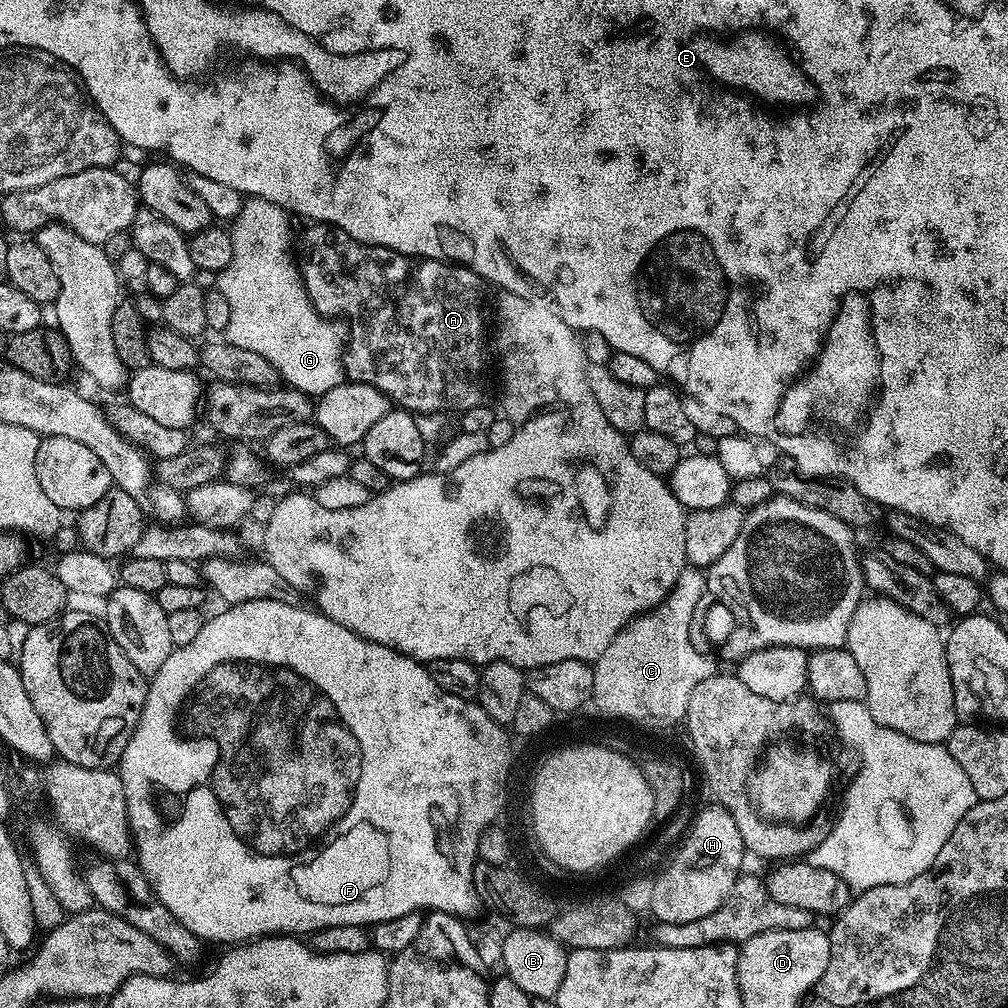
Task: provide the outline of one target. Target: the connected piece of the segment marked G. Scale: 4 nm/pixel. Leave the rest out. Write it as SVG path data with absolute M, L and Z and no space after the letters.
M253 196L245 199L242 210L237 214L236 219L231 221L230 231L232 234L233 254L230 262L225 266L224 271L218 276L218 290L226 298L226 302L230 302L230 322L228 323L228 331L226 333L226 340L234 346L241 347L245 350L252 350L260 354L266 361L277 368L279 375L282 377L283 383L290 388L296 388L300 392L305 392L307 396L318 398L322 394L326 394L326 390L330 390L334 386L338 386L342 382L342 336L336 333L336 328L331 319L325 318L314 307L311 300L309 300L304 284L298 275L297 265L288 257L288 251L291 250L292 244L294 248L294 232L292 236L292 224L289 213L285 212L283 208L279 208L274 202L266 202L262 198Z

